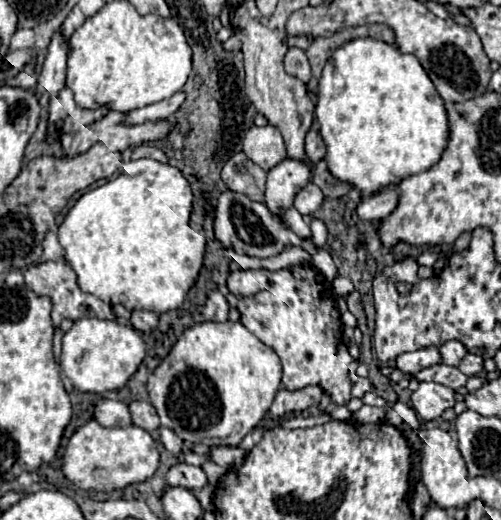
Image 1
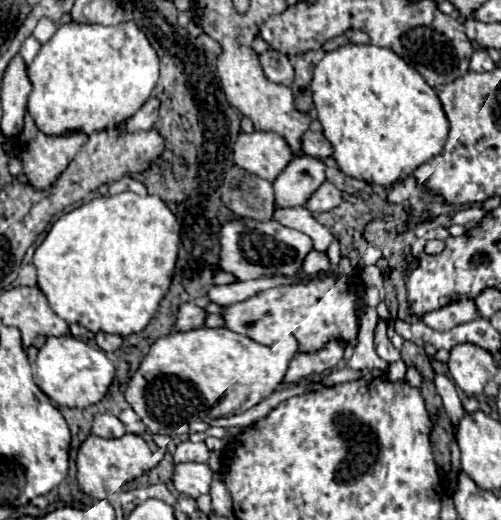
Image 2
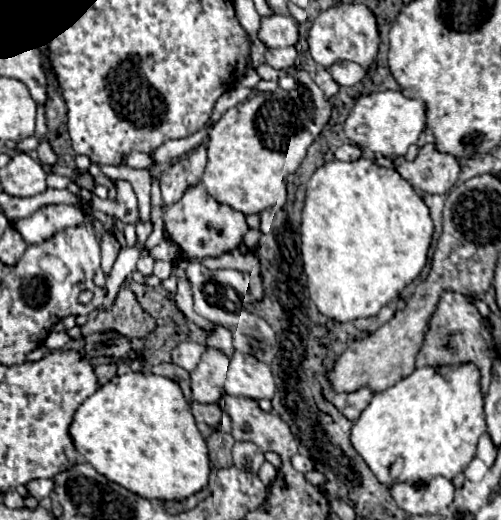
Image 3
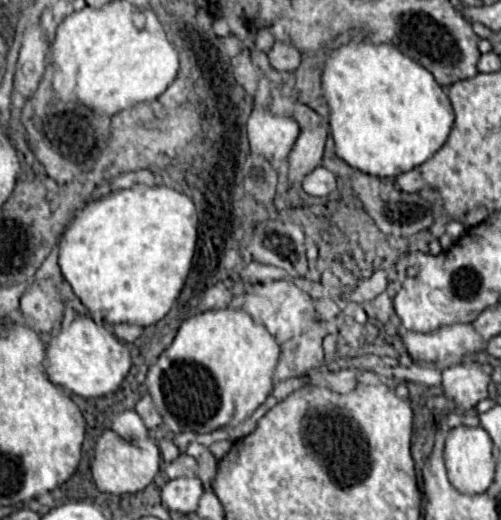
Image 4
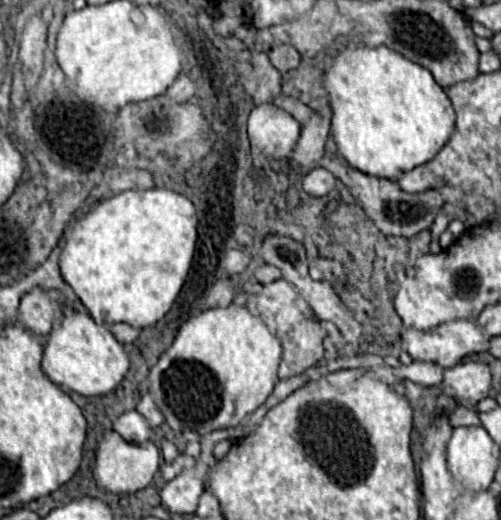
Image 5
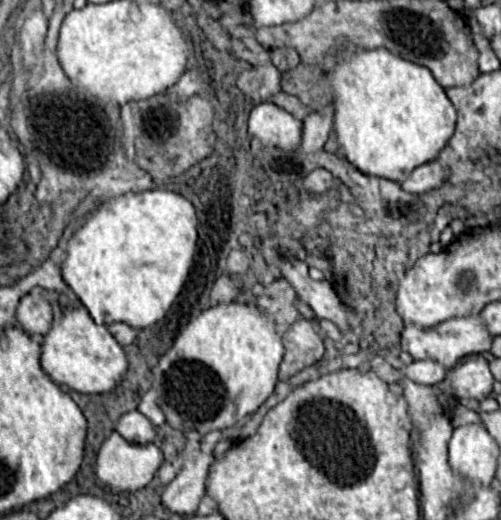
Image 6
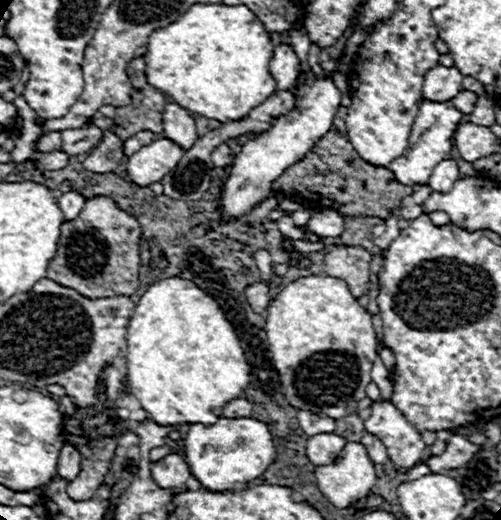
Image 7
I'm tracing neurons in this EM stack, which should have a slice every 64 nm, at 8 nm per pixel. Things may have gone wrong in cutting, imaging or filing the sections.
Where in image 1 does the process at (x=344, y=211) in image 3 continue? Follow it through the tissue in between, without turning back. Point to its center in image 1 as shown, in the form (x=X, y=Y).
(x=134, y=239)

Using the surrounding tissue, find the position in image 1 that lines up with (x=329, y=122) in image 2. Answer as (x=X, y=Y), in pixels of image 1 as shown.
(x=328, y=119)

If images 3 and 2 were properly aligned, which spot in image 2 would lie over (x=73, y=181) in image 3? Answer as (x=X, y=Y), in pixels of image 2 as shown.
(x=423, y=354)

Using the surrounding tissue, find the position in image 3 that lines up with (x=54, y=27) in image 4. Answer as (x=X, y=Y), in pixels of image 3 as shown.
(x=480, y=453)

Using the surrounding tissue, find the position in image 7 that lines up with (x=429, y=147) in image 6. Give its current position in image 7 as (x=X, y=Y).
(x=260, y=49)

